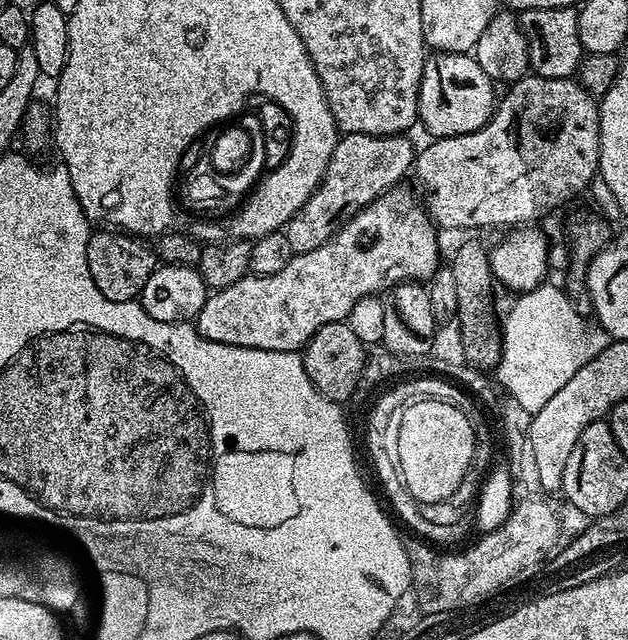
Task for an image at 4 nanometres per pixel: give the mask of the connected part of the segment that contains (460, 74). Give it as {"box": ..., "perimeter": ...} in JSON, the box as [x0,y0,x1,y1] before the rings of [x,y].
{"box":[419,52,497,138],"perimeter":[[[432,52],[423,62],[419,88],[419,121],[431,132],[432,138],[465,135],[477,131],[495,114],[497,104],[496,82],[468,53]]]}

